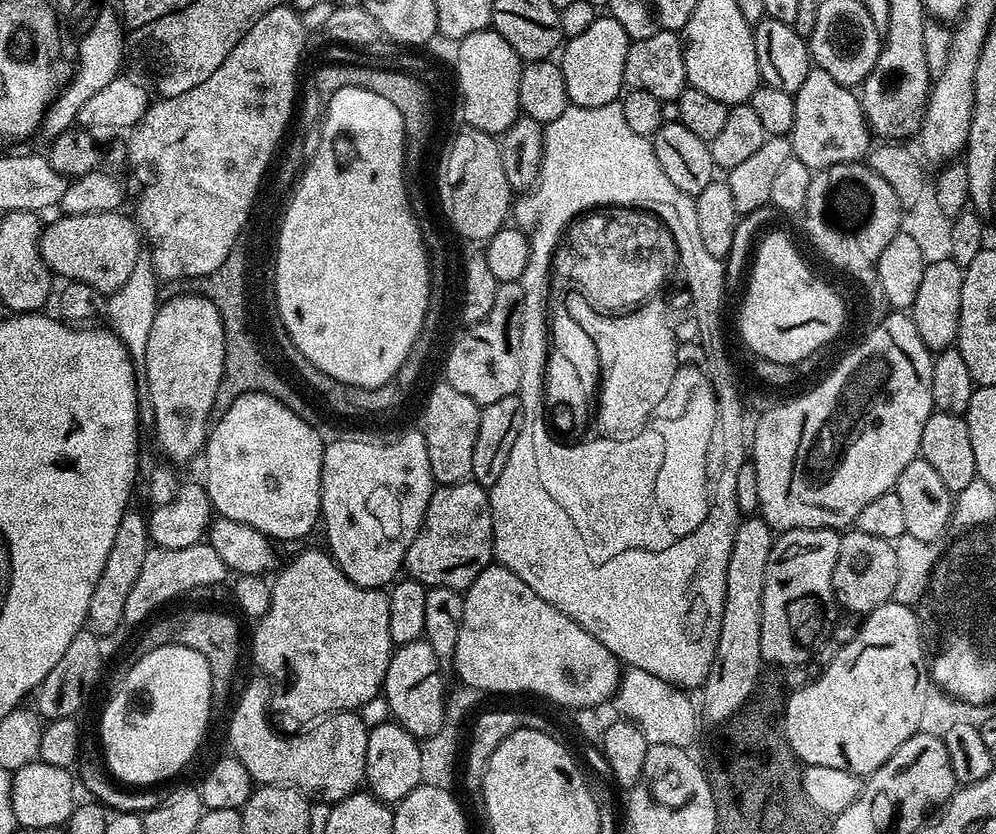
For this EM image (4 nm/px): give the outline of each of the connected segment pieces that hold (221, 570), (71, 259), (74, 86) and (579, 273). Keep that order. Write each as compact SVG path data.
M207 542L186 546L185 549L149 547L146 562L142 562L142 571L138 574L138 582L134 582L130 594L126 594L124 624L143 625L149 619L147 616L155 608L162 607L167 600L172 600L183 592L192 592L195 588L208 588L211 584L220 584L224 579L229 579L229 576L226 562L218 558L214 546L210 546Z
M117 210L102 214L60 214L40 234L40 253L48 268L57 277L65 276L63 279L68 282L82 282L98 294L116 292L125 285L142 257L141 229L131 215L122 213Z
M111 10L100 12L96 16L96 21L88 28L88 33L80 40L80 53L74 59L75 68L67 84L60 89L57 97L53 100L48 113L44 116L42 132L48 138L69 131L76 124L78 110L98 94L109 84L114 82L116 76L121 75L120 68L126 61L126 32L120 23L119 16Z
M601 207L581 215L568 225L556 252L564 252L564 258L562 254L552 257L550 284L561 305L572 294L578 294L588 306L588 268L596 268L596 256L652 256L652 264L670 264L674 268L678 264L668 220L660 212L640 208Z

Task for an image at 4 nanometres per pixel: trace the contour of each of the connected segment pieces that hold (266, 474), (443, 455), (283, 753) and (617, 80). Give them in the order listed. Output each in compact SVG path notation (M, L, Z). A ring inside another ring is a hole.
M247 392L237 398L211 425L202 453L202 485L215 515L242 522L273 541L310 535L312 527L322 520L320 483L325 441L316 431L273 396Z
M438 387L431 395L428 408L428 440L429 451L432 452L432 466L435 468L432 479L437 485L461 484L471 477L480 409L481 405L466 398L466 394L457 395L449 387Z
M267 679L252 680L244 688L244 693L236 700L236 709L232 712L232 721L228 724L228 744L231 755L240 759L242 766L257 784L287 784L297 788L313 801L336 804L342 798L357 791L365 783L366 742L368 741L369 725L355 711L334 712L325 715L315 726L301 731L299 734L281 734L270 719L270 701L272 686Z
M600 14L594 22L590 22L585 32L571 37L563 45L558 63L562 70L562 78L566 78L566 94L575 107L606 106L621 99L626 88L624 71L629 43L626 30L622 30L616 19L610 14Z

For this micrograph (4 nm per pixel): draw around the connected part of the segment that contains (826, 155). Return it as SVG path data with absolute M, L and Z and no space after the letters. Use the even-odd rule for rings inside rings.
M813 67L795 92L792 154L813 170L863 161L874 143L860 97L849 85L834 82L826 70Z

